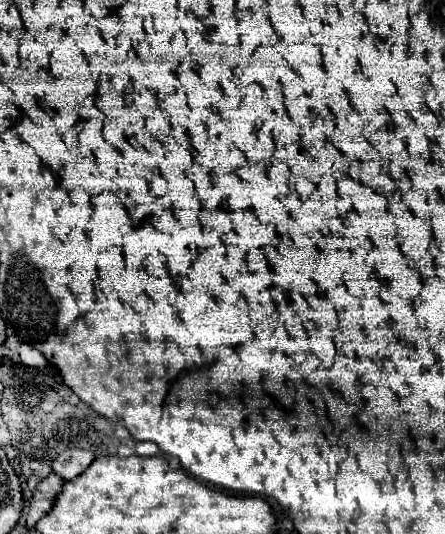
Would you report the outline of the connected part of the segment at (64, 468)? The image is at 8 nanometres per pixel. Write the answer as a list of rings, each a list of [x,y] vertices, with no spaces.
[[[78,448],[76,450],[64,450],[52,462],[52,470],[64,480],[72,480],[78,474],[82,474],[92,460],[94,460],[94,452],[90,452],[90,450],[78,450]]]

